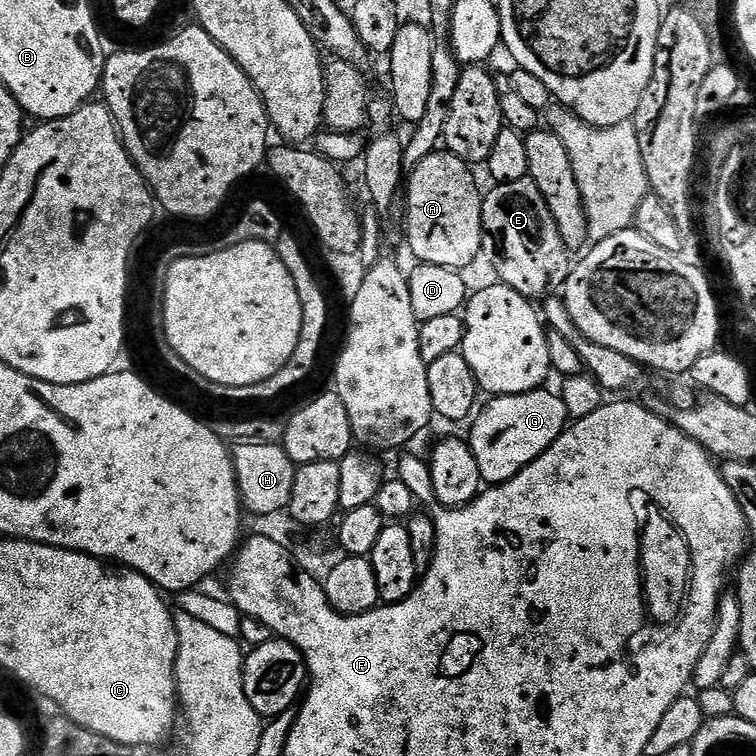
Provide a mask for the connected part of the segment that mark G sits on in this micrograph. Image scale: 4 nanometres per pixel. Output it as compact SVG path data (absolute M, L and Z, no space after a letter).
M544 391L492 396L489 404L475 413L472 433L467 433L466 439L485 485L504 484L514 478L518 470L530 466L568 427L570 417L562 398L555 391Z

